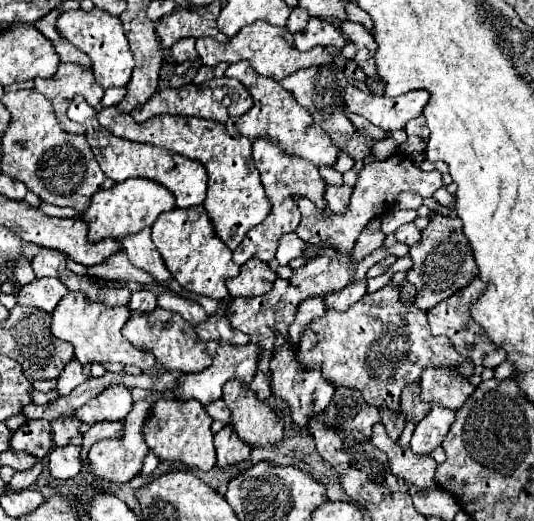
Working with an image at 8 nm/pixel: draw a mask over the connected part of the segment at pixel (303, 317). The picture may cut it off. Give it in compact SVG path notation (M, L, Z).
M311 298L311 300L299 304L295 322L293 322L291 328L289 328L289 340L291 340L291 344L297 344L297 342L299 342L299 340L295 340L295 334L297 334L297 336L303 334L303 332L307 330L309 322L311 322L313 318L317 318L317 316L323 316L325 312L327 312L327 310L325 310L325 304L323 304L323 298Z

